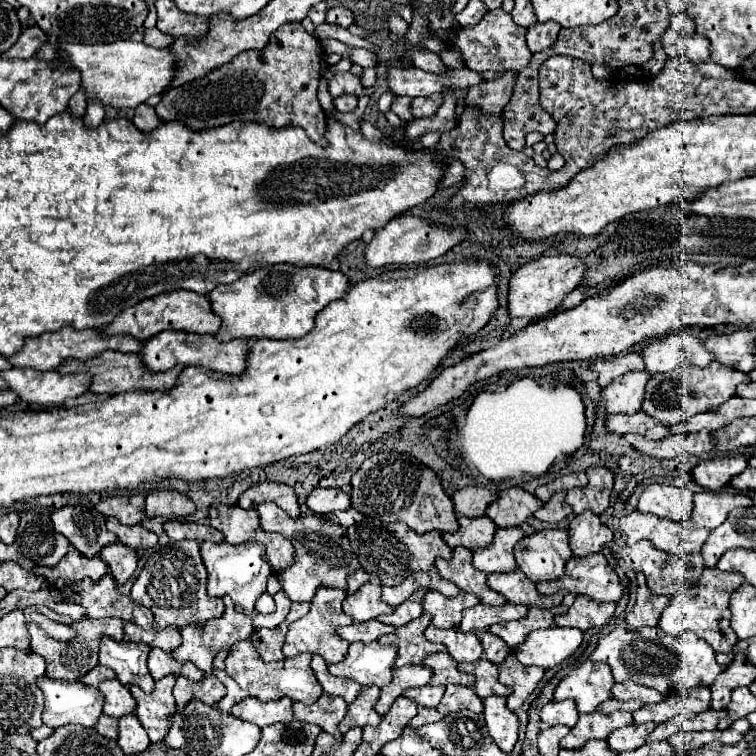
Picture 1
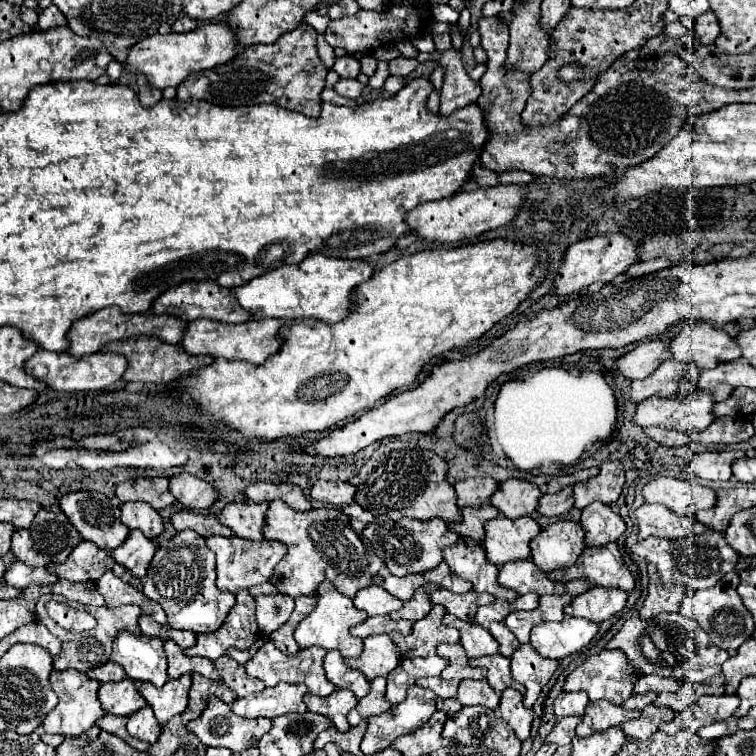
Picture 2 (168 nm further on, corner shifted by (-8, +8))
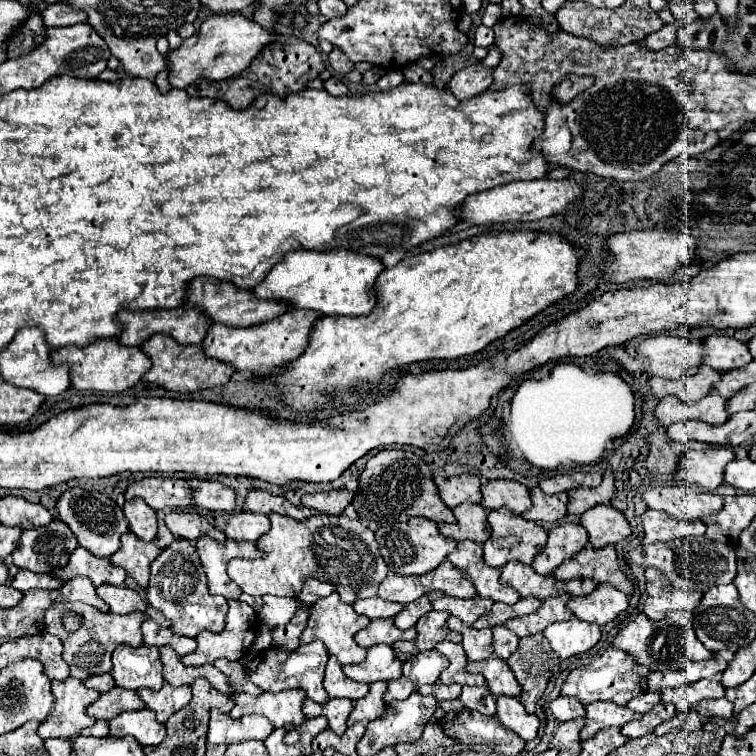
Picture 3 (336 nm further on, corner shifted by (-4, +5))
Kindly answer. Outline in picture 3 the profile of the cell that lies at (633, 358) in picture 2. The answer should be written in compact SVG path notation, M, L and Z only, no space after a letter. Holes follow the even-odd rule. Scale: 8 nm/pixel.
M655 335L639 343L637 355L647 361L647 375L679 379L687 371L693 373L701 365L701 343L685 337Z

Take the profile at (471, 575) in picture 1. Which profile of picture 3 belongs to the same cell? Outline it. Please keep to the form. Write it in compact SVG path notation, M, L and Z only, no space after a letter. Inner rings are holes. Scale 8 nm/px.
M459 541L457 549L447 555L447 561L469 577L479 597L503 601L507 605L519 601L519 593L499 581L499 569L485 565L483 547L479 543Z

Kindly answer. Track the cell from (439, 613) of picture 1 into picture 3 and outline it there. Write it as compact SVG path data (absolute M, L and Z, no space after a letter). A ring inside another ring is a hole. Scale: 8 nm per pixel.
M443 595L433 601L433 609L449 611L451 615L459 617L465 625L473 625L479 617L483 617L491 609L491 605L493 605L491 599L483 599L479 595L471 599L455 599L455 597Z

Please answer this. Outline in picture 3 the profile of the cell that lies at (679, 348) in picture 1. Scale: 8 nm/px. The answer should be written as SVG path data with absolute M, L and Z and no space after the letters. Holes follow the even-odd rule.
M709 335L701 343L703 343L703 365L707 363L709 367L713 367L717 371L739 369L739 367L745 367L753 359L745 343L741 343L741 341L733 339L733 337L727 337L727 335Z

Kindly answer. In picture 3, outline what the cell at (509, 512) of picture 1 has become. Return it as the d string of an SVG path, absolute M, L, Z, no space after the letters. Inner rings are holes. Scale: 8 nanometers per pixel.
M509 479L487 481L481 493L483 493L481 505L491 511L507 509L515 515L523 515L531 507L529 489L517 481L509 481Z

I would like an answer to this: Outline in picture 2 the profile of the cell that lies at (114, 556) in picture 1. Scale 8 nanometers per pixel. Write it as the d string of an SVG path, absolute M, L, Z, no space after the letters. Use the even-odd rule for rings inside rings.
M131 530L131 534L127 536L127 542L123 542L123 546L115 548L113 560L121 566L125 566L135 578L145 578L147 574L147 566L155 556L155 542L145 538L141 530Z

